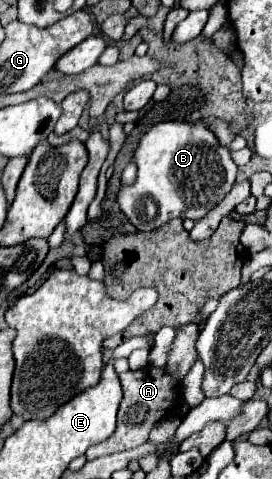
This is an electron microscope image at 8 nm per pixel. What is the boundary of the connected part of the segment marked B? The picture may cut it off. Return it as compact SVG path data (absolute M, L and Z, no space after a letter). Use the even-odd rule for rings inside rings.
M168 120L152 126L142 136L132 162L138 168L136 182L120 186L116 202L140 232L156 230L172 218L200 220L230 192L236 178L236 164L208 122Z

